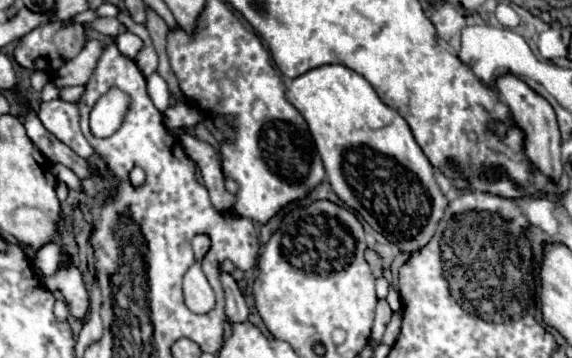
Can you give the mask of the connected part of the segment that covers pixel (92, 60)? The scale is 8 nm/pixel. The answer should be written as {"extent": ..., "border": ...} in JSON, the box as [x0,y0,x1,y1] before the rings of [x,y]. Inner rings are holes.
{"extent":[54,40,102,88],"border":[[[88,40],[88,44],[84,46],[84,50],[68,60],[54,76],[54,84],[58,88],[66,88],[66,86],[84,86],[92,76],[94,64],[98,62],[98,56],[102,54],[102,44],[98,40]]]}

